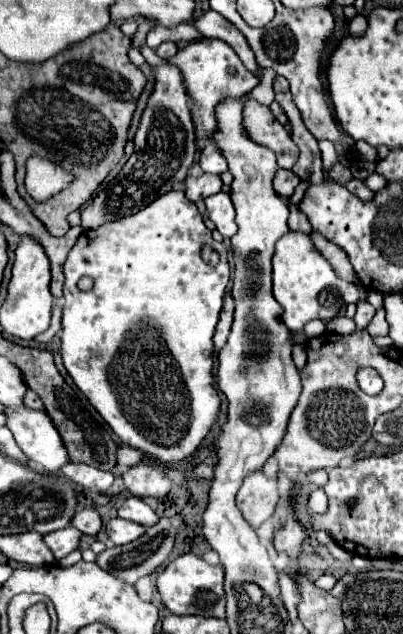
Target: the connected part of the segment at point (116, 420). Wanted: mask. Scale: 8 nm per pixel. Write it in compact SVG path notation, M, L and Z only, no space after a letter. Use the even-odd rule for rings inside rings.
M170 190L162 196L158 196L152 204L148 204L144 210L140 210L134 216L126 216L122 220L104 224L102 228L96 230L86 230L82 232L82 236L78 238L78 242L74 244L74 248L70 250L66 262L64 262L64 308L62 308L62 346L60 346L60 354L64 360L64 366L68 370L68 374L72 376L74 384L86 394L86 398L90 400L90 404L100 412L100 416L108 422L108 426L114 430L114 434L128 446L142 450L148 456L154 456L162 462L178 462L186 456L190 456L198 444L202 442L202 438L210 432L212 424L218 420L218 408L220 408L220 398L214 390L214 410L212 410L212 402L210 402L210 394L208 394L208 384L212 386L212 354L214 354L214 344L212 344L212 336L214 336L214 328L218 324L218 314L222 310L222 298L226 292L226 284L230 278L230 266L226 260L226 248L222 242L216 242L210 234L210 230L206 228L198 208L194 202L190 202L186 198L186 194L182 190ZM204 246L212 246L218 256L220 262L216 266L210 266L202 260L200 252ZM82 276L90 276L94 280L94 288L90 292L82 292L78 290L78 280Z

